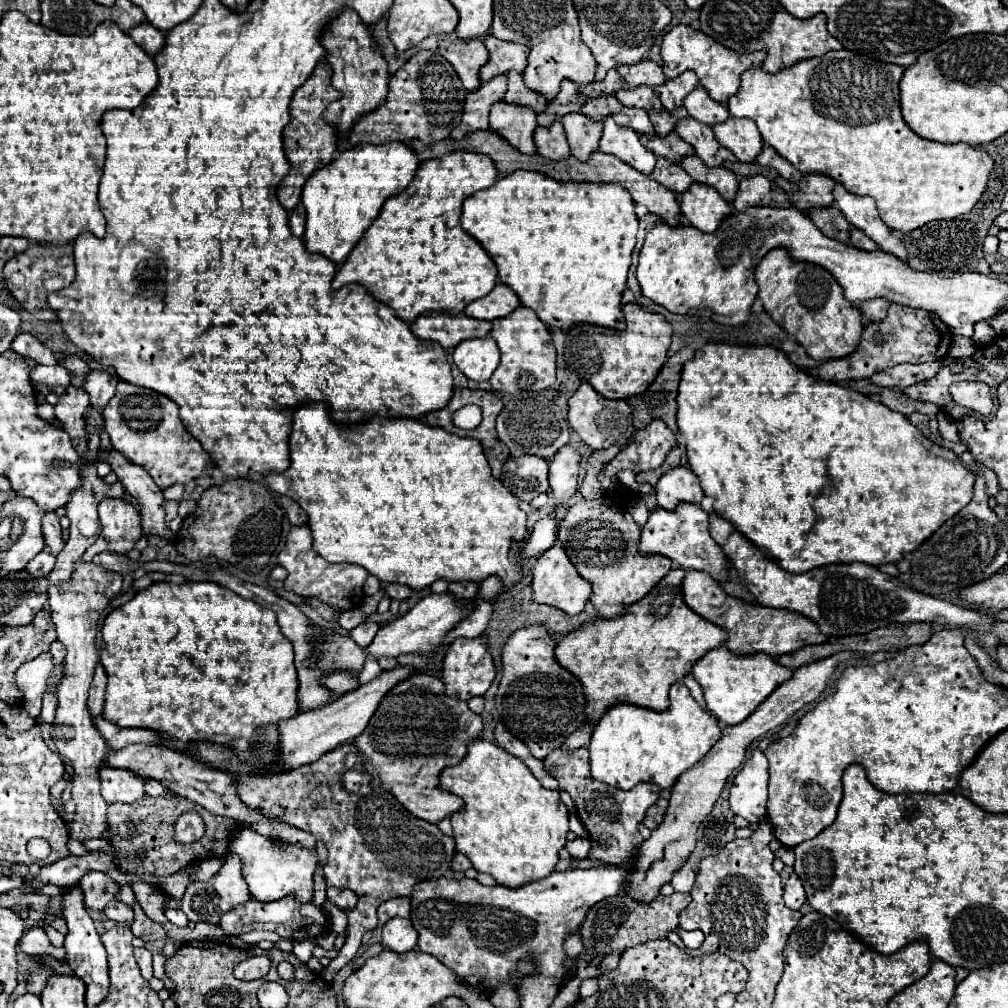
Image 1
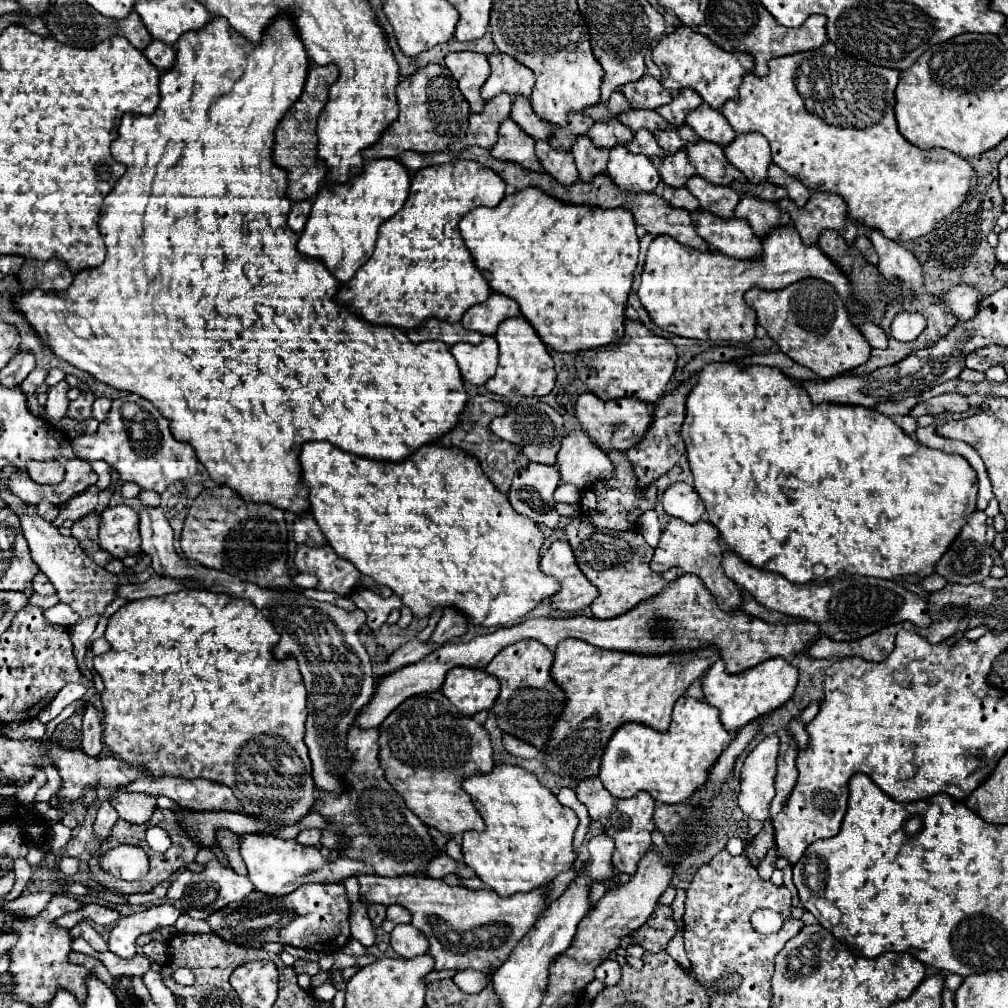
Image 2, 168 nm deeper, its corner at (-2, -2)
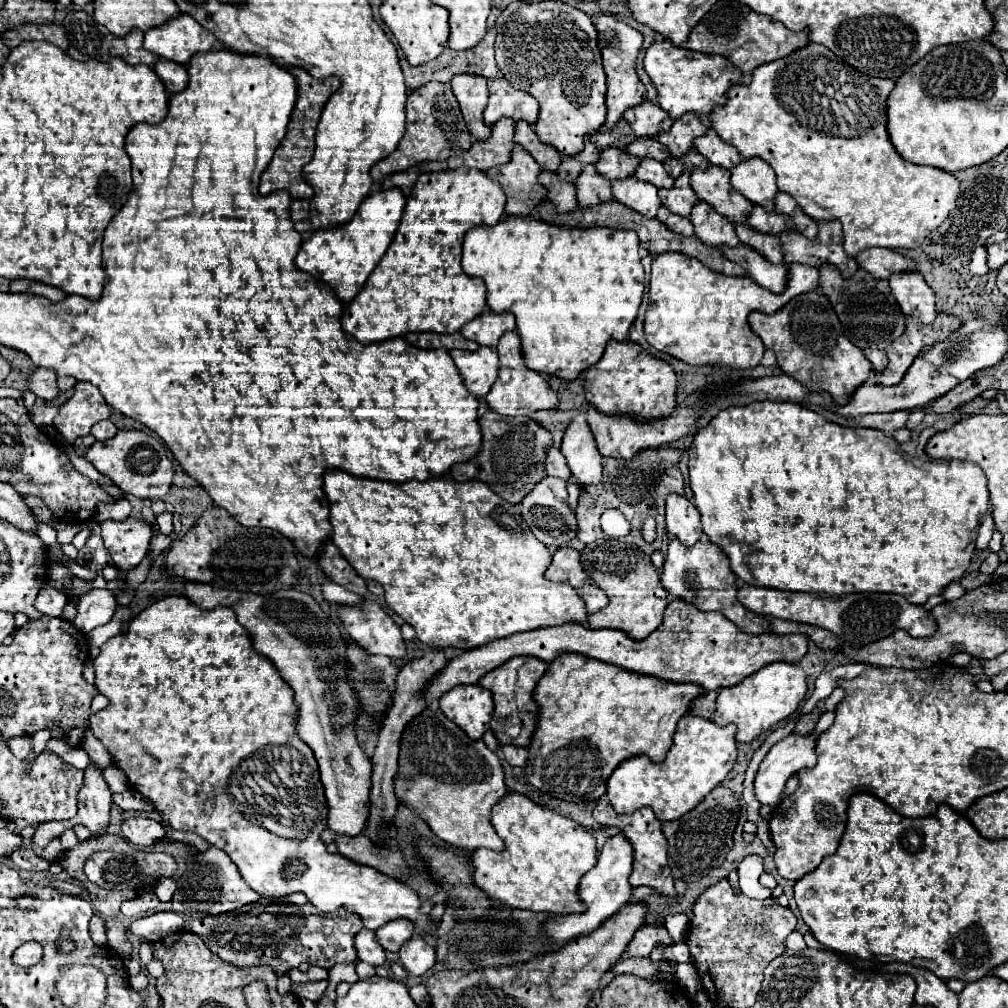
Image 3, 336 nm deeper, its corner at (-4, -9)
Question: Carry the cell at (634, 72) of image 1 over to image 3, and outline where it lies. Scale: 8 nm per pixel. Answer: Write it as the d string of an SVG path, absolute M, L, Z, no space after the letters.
M651 101L641 103L641 107L631 107L625 113L625 119L629 121L629 125L637 137L649 137L649 139L657 137L663 131L669 131L673 125L671 117L665 115L661 111L661 107Z

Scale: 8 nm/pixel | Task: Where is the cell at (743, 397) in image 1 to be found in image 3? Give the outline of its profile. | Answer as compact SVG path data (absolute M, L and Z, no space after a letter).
M763 401L719 411L717 417L713 417L707 427L695 433L695 439L689 447L689 475L691 475L691 489L695 493L695 507L701 513L703 531L707 533L711 543L719 545L721 551L727 553L733 573L747 585L771 587L783 591L805 591L805 593L813 591L829 595L899 593L907 597L907 601L923 605L931 595L941 595L949 583L959 581L967 573L967 567L975 553L977 529L989 511L987 475L975 463L937 461L937 465L931 465L929 461L911 459L903 455L899 443L893 437L885 435L883 431L841 427L797 403Z

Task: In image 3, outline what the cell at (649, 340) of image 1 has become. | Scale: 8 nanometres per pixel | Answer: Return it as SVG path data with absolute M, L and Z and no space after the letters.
M615 343L607 345L609 359L599 361L585 371L585 397L587 401L605 415L627 415L639 421L665 419L675 409L677 375L669 363L655 359L637 343Z

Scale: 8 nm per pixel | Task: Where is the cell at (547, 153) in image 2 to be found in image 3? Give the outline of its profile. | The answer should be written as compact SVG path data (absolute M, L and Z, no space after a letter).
M541 171L539 183L547 189L547 199L555 205L559 213L575 211L577 209L577 197L575 197L575 185L573 183L561 183L555 173Z

